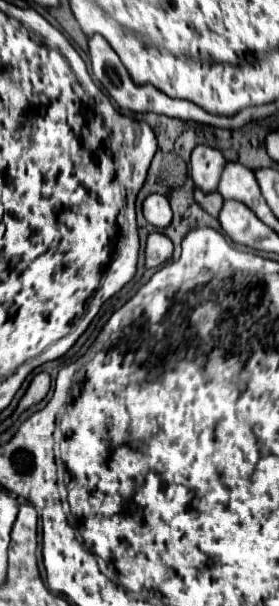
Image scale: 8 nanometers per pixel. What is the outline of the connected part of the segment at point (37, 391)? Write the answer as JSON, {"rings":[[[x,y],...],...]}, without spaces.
{"rings":[[[45,372],[37,374],[37,376],[31,380],[31,384],[29,384],[29,388],[27,388],[27,392],[25,392],[25,396],[23,396],[23,400],[21,400],[19,408],[17,408],[17,414],[21,414],[21,412],[23,412],[25,408],[29,408],[29,406],[41,402],[41,398],[45,398],[49,386],[51,386],[51,376],[45,374]]]}

